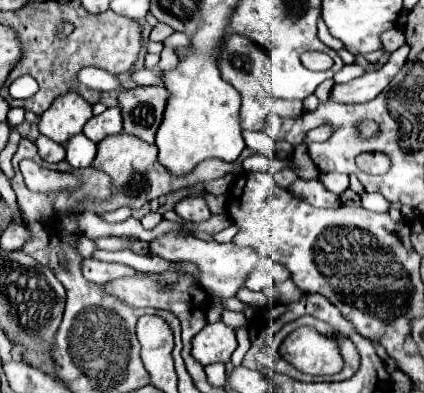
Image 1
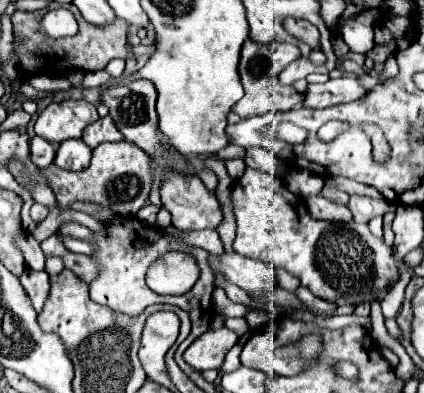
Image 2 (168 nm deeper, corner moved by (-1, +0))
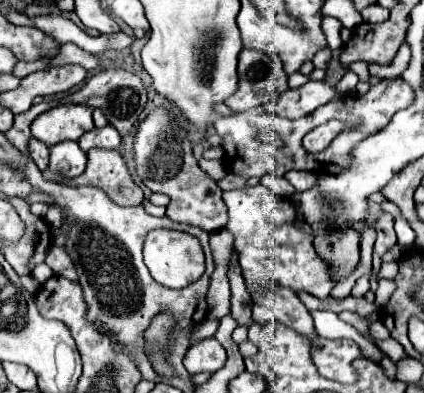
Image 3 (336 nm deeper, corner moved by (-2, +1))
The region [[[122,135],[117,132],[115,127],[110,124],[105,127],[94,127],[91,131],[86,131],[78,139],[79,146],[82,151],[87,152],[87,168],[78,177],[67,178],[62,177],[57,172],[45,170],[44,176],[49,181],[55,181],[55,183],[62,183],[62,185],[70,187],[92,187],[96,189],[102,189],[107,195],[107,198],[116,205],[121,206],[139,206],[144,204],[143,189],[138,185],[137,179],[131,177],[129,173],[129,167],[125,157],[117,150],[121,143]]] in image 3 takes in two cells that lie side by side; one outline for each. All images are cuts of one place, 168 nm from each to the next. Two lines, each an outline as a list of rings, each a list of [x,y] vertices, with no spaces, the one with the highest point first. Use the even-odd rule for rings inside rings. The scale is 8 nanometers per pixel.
[[[110,124],[105,127],[94,127],[91,131],[86,131],[78,139],[82,151],[89,151],[93,148],[118,149],[122,135]]]
[[[93,148],[87,151],[87,168],[78,177],[67,178],[62,177],[57,172],[45,170],[44,176],[49,181],[62,183],[62,185],[70,187],[92,187],[102,189],[107,198],[116,205],[121,206],[139,206],[144,204],[143,189],[138,185],[137,179],[131,177],[129,167],[125,163],[125,157],[117,149]]]

